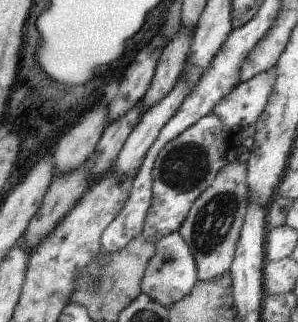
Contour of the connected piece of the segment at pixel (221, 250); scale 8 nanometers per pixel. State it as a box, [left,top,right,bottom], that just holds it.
[179,163,248,281]

